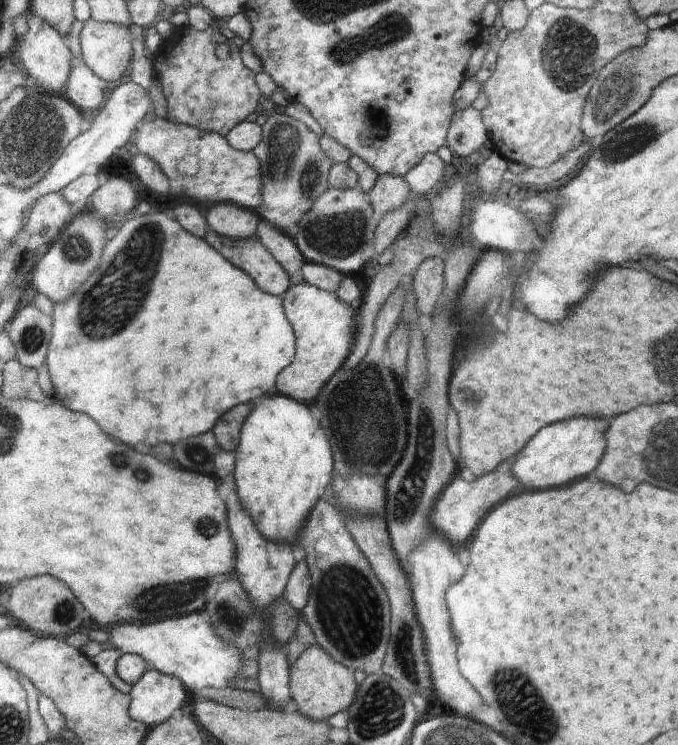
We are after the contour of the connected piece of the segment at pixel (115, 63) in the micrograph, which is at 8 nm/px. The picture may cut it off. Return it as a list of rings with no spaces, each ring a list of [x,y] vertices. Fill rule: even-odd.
[[[90,18],[82,32],[84,62],[108,82],[120,80],[134,58],[131,26],[120,26]]]

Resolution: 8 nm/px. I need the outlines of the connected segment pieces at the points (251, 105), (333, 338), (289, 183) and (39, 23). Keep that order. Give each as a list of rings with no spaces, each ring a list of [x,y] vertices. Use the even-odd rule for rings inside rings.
[[[216,22],[204,31],[196,30],[192,24],[177,28],[172,38],[153,55],[153,61],[169,104],[167,119],[226,136],[256,110],[260,91],[254,72],[242,64],[240,47],[233,39],[220,34],[220,25]],[[223,44],[230,48],[226,60],[218,56],[218,48]]]
[[[306,283],[292,284],[283,296],[284,310],[291,325],[294,327],[296,345],[295,360],[284,374],[279,374],[276,381],[276,392],[294,398],[298,402],[314,404],[316,396],[331,380],[332,374],[340,368],[350,352],[352,342],[352,310],[350,304],[342,302],[335,293],[320,290],[317,286]]]
[[[283,111],[268,116],[262,131],[262,140],[253,150],[263,164],[264,210],[258,217],[291,236],[300,218],[315,204],[316,198],[328,190],[331,168],[335,163],[328,158],[319,137],[310,128]]]
[[[31,9],[27,15],[28,32],[21,37],[19,49],[17,49],[16,57],[24,62],[24,66],[30,77],[38,78],[40,86],[48,93],[58,94],[58,96],[66,96],[68,83],[74,67],[74,53],[69,45],[66,36],[62,36],[62,32],[54,26],[54,22],[44,20],[44,16],[40,16],[40,12]]]

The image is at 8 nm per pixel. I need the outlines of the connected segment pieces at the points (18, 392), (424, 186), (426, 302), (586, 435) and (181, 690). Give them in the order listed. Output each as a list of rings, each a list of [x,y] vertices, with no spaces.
[[[12,359],[5,364],[4,396],[6,398],[21,398],[38,402],[51,402],[40,384],[40,372],[37,368],[24,366],[20,360]]]
[[[428,153],[414,169],[408,170],[403,178],[408,182],[412,194],[425,197],[444,177],[446,164],[436,153]]]
[[[428,257],[414,270],[412,292],[417,310],[422,314],[432,314],[438,297],[444,288],[444,261],[438,257]]]
[[[580,416],[564,422],[556,422],[552,426],[544,426],[536,438],[532,438],[532,446],[526,446],[522,454],[516,454],[511,460],[514,463],[515,477],[525,490],[542,490],[564,485],[571,485],[598,468],[607,448],[607,428],[610,425],[606,418]]]
[[[149,669],[132,690],[133,718],[146,722],[152,729],[168,722],[186,702],[188,694],[184,685],[174,674]]]

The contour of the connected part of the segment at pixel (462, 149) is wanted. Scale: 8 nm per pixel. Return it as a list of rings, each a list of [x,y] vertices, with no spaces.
[[[473,107],[455,112],[448,130],[448,148],[459,161],[464,161],[489,141],[480,111]]]

